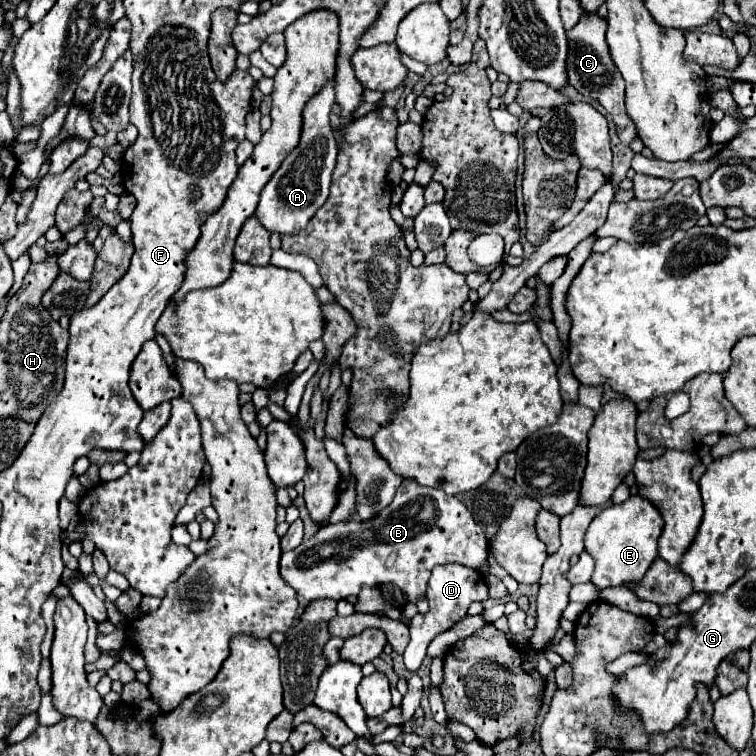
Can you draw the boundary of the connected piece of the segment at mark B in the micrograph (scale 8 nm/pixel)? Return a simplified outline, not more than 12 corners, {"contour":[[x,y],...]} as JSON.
{"contour":[[403,481],[363,523],[283,553],[307,601],[393,583],[415,603],[433,567],[477,569],[487,537],[459,499]]}

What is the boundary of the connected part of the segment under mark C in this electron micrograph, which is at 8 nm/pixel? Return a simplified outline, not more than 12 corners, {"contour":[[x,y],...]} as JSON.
{"contour":[[585,11],[567,31],[567,81],[611,115],[621,143],[637,137],[625,81],[605,41]]}

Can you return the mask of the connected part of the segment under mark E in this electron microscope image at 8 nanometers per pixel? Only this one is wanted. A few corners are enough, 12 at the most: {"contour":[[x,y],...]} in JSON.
{"contour":[[643,497],[603,509],[585,533],[597,589],[641,581],[661,513]]}

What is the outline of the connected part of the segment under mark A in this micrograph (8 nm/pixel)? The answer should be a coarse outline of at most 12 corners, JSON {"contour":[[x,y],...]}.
{"contour":[[335,81],[303,109],[299,145],[263,187],[255,217],[279,235],[325,203],[337,159]]}

